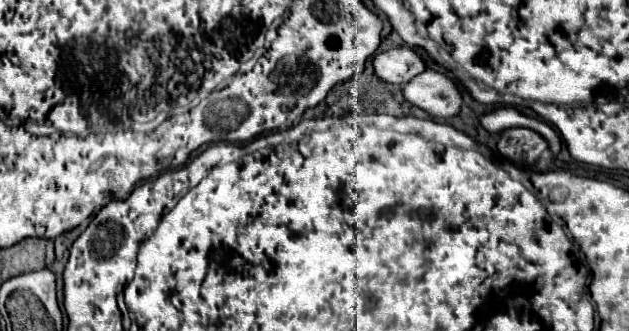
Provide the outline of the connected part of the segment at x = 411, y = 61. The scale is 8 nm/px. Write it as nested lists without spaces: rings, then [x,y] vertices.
[[[397,47],[375,55],[373,69],[379,79],[395,85],[405,85],[407,81],[425,71],[425,63],[413,49]]]

